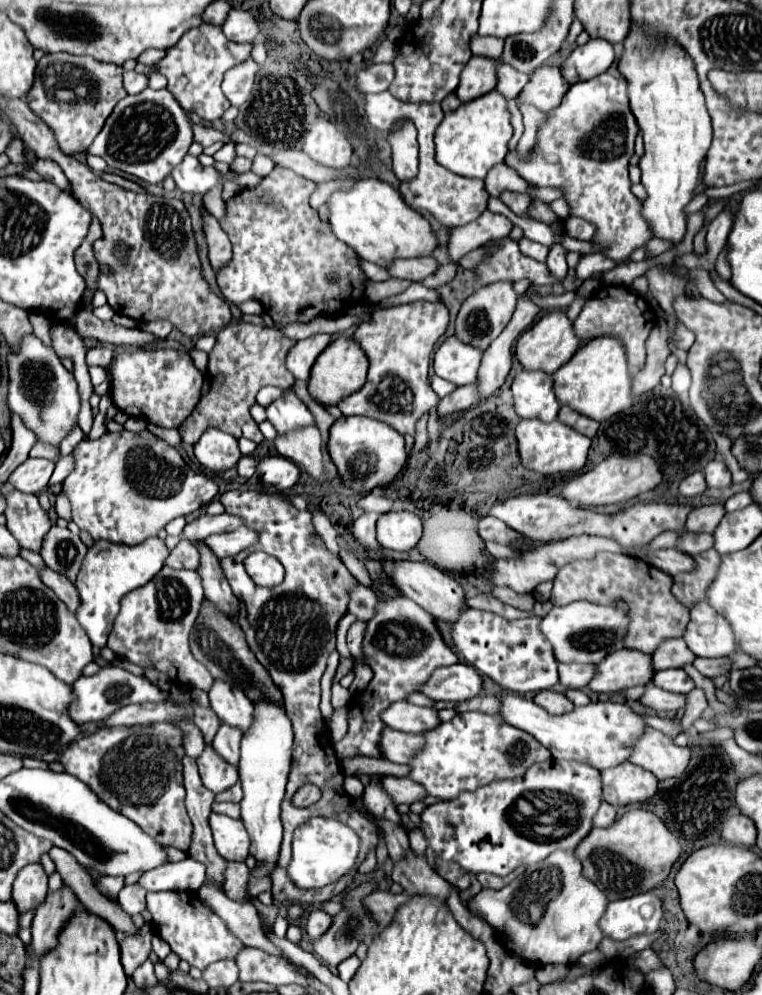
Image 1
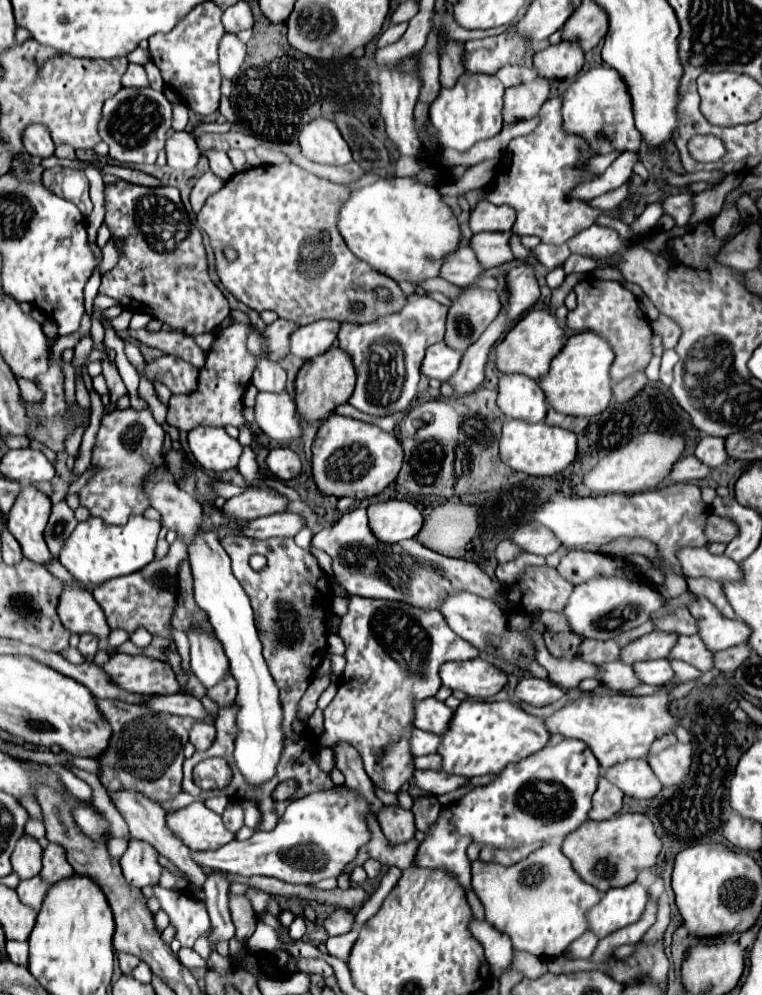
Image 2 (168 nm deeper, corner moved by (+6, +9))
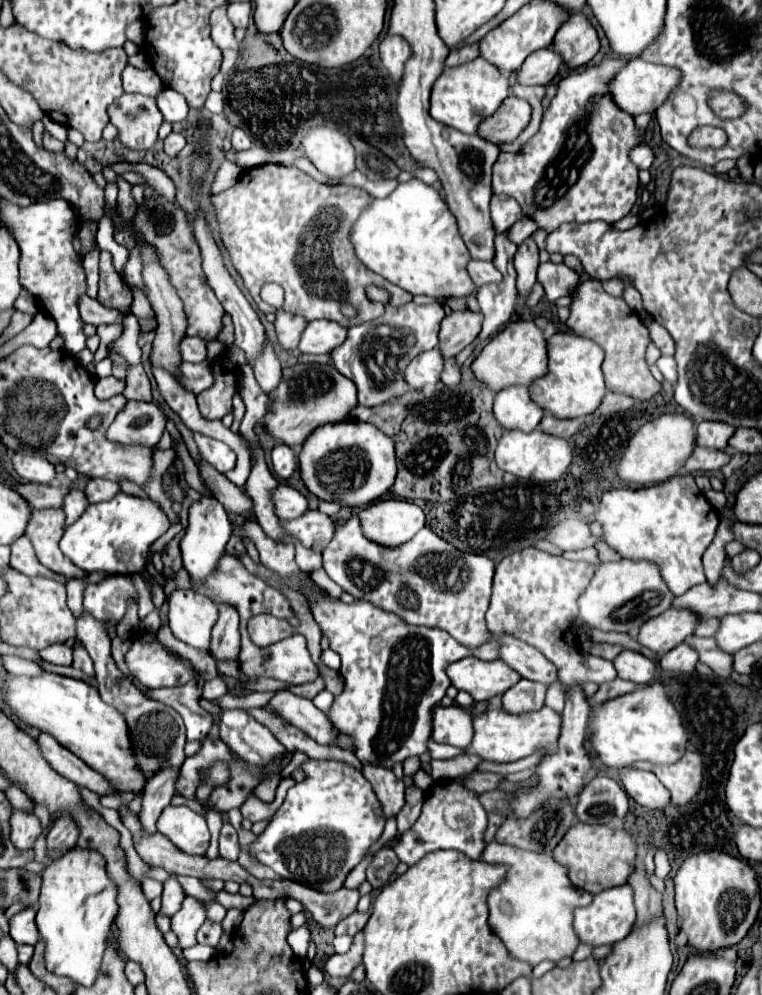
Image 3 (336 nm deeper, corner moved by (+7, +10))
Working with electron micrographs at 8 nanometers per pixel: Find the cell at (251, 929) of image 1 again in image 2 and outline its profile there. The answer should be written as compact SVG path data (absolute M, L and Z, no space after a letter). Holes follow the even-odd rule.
M116 790L116 794L108 792L108 796L110 796L110 800L114 802L114 806L118 808L118 812L122 814L122 818L126 820L128 830L130 830L130 834L132 834L134 838L140 838L140 840L150 842L162 856L166 856L166 858L172 860L180 870L184 870L184 872L190 876L192 884L196 884L198 888L204 886L206 876L204 876L202 870L196 866L196 862L192 862L192 854L190 854L190 850L182 844L182 840L178 840L178 838L166 828L166 820L164 820L166 812L164 812L158 804L150 802L148 798L144 798L144 794L136 794L136 790Z

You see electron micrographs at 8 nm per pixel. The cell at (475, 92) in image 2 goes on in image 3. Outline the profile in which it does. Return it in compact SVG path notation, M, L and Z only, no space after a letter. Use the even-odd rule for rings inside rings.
M477 57L475 61L443 71L439 81L431 89L431 117L463 133L477 133L483 119L495 113L507 95L509 81L505 79L505 73L487 63L483 57Z

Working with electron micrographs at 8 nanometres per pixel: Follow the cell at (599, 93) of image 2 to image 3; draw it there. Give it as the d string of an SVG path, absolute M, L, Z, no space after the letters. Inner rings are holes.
M631 59L613 77L613 81L609 81L609 95L621 111L629 113L631 117L637 117L641 113L655 113L655 109L667 99L667 95L675 89L677 83L679 83L679 73L675 73L673 69L665 69L661 65L653 65L643 59Z

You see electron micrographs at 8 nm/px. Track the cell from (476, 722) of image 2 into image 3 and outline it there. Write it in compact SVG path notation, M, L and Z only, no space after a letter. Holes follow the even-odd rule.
M549 707L531 713L521 713L521 715L507 713L505 709L493 709L493 711L483 711L479 715L473 715L473 729L475 729L473 741L469 747L465 747L467 755L477 755L485 761L511 763L535 753L539 747L551 747L553 753L559 739L561 717Z

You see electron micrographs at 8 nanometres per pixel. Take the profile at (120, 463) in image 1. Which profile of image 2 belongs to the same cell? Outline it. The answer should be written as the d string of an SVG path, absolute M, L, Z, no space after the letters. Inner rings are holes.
M148 408L114 410L100 422L96 444L92 450L92 464L102 470L80 488L80 504L90 510L92 516L104 518L106 524L124 524L132 514L144 514L150 506L142 482L144 476L164 462L162 444L164 428L154 420Z

